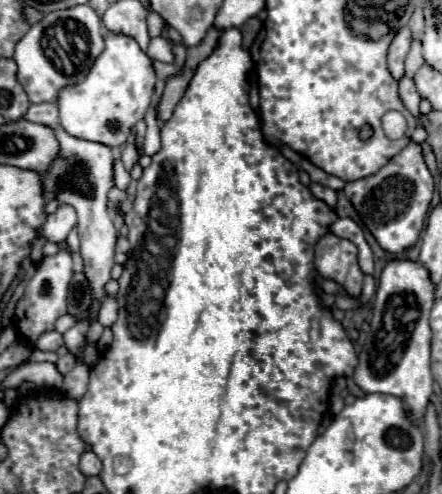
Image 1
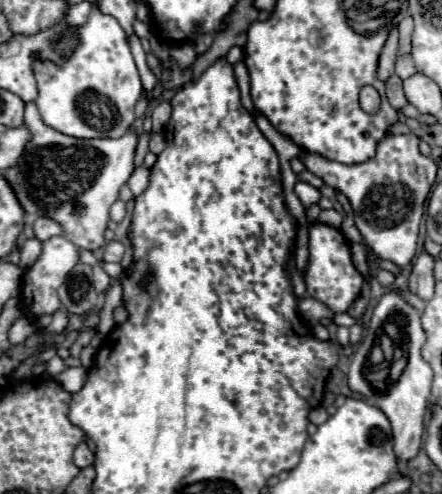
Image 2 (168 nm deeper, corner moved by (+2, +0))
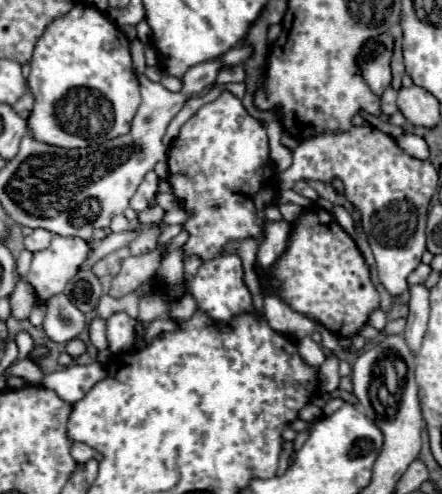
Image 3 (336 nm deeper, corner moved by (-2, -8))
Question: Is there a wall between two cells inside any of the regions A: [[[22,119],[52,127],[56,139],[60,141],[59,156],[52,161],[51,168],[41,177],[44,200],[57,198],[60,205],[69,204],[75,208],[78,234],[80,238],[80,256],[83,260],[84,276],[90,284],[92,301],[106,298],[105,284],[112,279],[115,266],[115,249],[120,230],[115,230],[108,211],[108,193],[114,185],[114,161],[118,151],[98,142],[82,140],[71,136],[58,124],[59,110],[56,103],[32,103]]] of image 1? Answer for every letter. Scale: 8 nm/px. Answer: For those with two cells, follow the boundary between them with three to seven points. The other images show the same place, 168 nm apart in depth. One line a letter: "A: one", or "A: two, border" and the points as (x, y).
A: one

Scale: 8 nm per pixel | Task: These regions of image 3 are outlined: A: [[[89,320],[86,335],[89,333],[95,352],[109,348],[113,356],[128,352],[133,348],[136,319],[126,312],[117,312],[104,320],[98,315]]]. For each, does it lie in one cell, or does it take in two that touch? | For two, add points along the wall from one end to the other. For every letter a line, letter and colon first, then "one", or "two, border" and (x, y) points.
A: two, border (106, 320), (106, 342), (108, 347)

